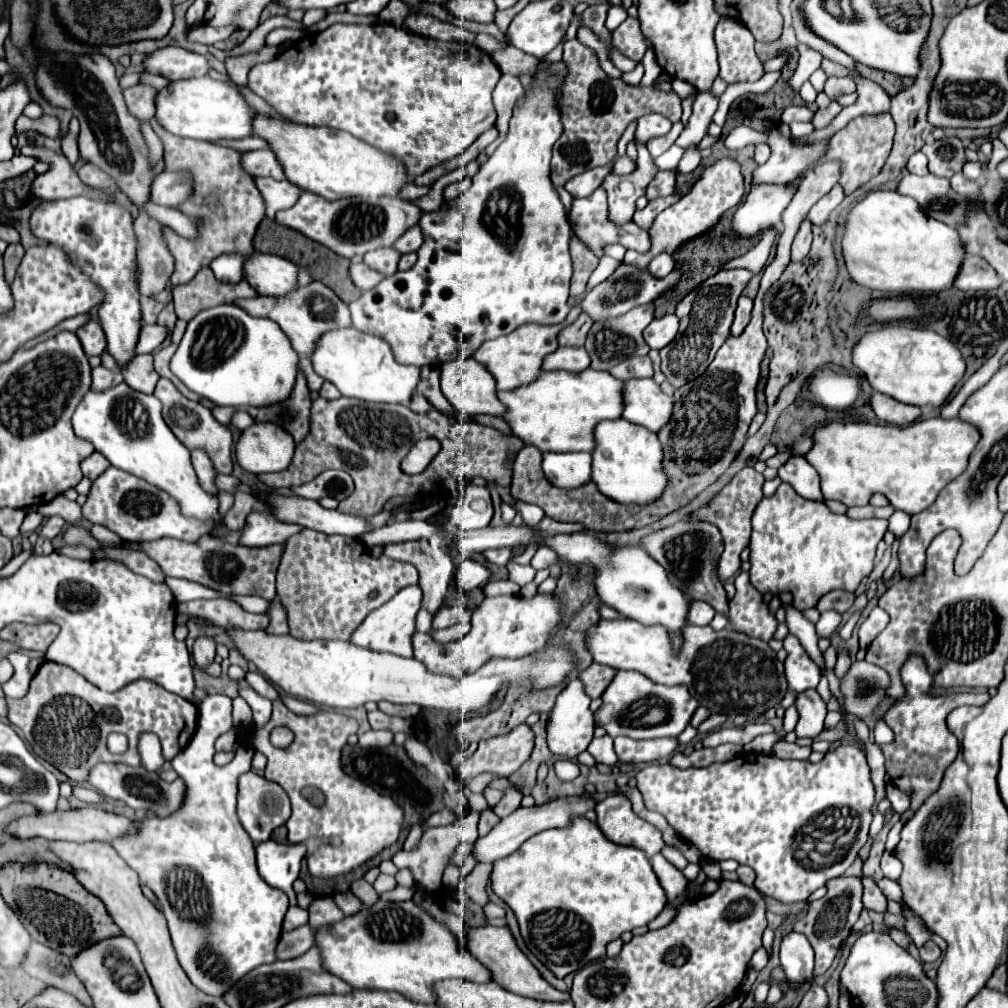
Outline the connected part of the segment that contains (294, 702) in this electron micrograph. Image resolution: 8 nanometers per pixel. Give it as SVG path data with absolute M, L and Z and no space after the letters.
M281 696L281 699L290 711L298 715L313 715L316 712L312 705L293 697L289 696L287 700L287 696Z

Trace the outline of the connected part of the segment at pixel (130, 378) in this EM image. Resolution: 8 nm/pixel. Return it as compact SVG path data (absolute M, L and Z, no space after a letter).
M136 355L124 369L124 383L128 383L134 391L154 393L158 383L158 373L152 367L152 355Z

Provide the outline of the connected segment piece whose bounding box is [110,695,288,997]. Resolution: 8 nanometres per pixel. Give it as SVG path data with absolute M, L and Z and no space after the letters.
M208 695L198 706L195 734L203 737L192 737L172 759L174 771L182 779L186 777L182 809L168 817L144 817L136 823L134 833L110 843L138 873L140 883L156 893L188 979L200 991L216 997L222 997L254 967L276 961L274 949L288 909L286 893L270 887L258 875L254 843L236 817L238 777L250 771L254 747L250 741L240 743L234 761L224 767L212 761L216 737L233 727L231 713L232 699L226 695Z

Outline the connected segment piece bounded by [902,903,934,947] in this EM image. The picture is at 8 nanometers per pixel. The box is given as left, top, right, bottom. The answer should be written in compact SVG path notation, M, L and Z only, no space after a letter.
M902 903L902 917L904 917L904 929L908 931L908 935L912 937L912 941L914 941L916 947L922 947L934 935L934 931L924 923L924 919L918 917L904 903Z

